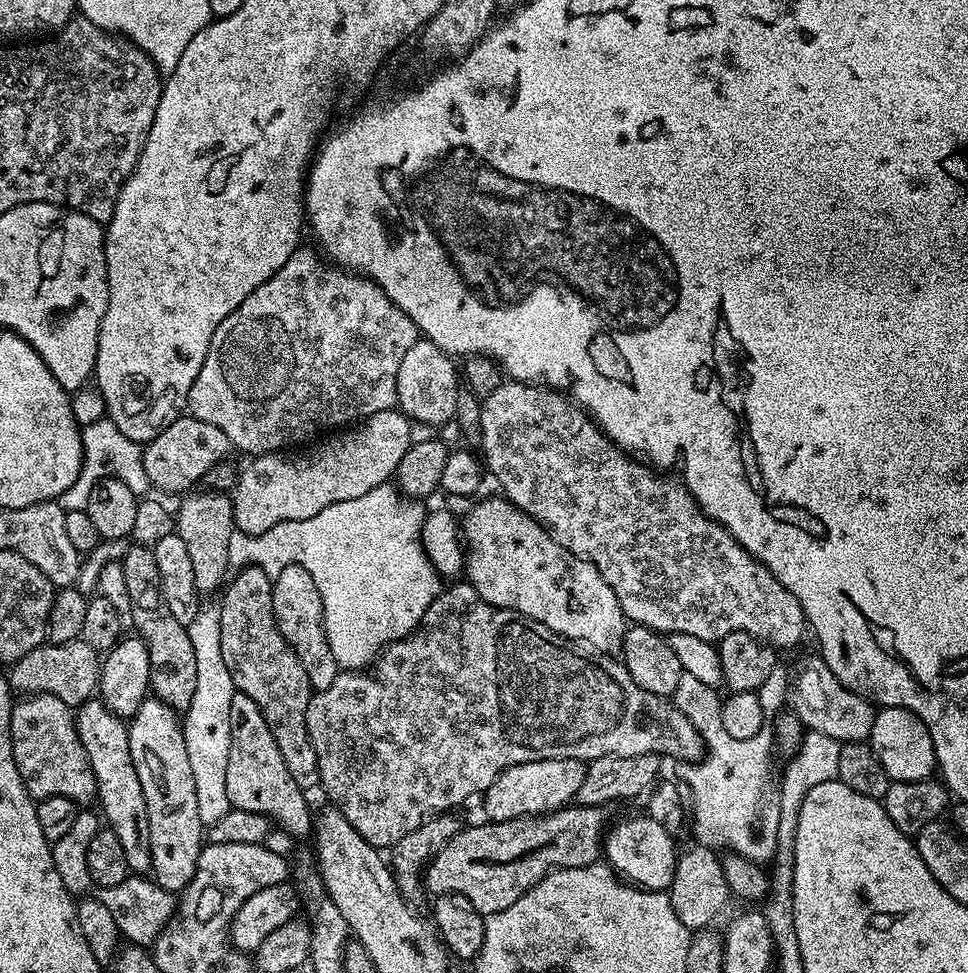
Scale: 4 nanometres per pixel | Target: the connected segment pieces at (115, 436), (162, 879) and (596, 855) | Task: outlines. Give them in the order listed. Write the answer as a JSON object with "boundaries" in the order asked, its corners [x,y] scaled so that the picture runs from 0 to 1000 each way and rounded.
{"boundaries":[[[[106,431],[96,436],[86,437],[85,447],[87,449],[87,478],[81,487],[81,491],[72,504],[68,504],[61,510],[60,517],[67,526],[86,526],[89,516],[93,512],[93,504],[105,491],[121,489],[123,493],[128,493],[134,504],[138,504],[140,511],[150,509],[149,505],[154,505],[155,498],[151,491],[151,479],[149,478],[149,467],[146,457],[139,456],[117,432]]],[[[151,717],[132,744],[132,762],[138,791],[143,791],[143,804],[147,804],[147,816],[151,816],[151,841],[155,841],[155,900],[167,915],[185,919],[200,902],[207,873],[213,863],[213,848],[207,844],[205,837],[205,816],[200,813],[200,794],[196,787],[196,775],[192,775],[187,737],[168,719]]],[[[588,828],[575,835],[564,835],[560,839],[540,839],[534,843],[513,843],[492,847],[489,851],[480,850],[469,857],[469,861],[461,864],[457,874],[452,874],[452,878],[442,885],[436,903],[447,922],[477,919],[486,923],[490,935],[497,937],[500,942],[518,937],[523,935],[523,931],[531,931],[539,919],[549,915],[566,897],[576,892],[596,892],[617,887],[626,867],[624,846],[628,839],[624,835],[627,834],[620,828]]]]}

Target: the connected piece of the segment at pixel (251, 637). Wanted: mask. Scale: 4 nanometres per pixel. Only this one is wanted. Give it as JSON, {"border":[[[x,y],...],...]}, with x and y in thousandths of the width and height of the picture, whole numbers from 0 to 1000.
{"border":[[[263,582],[249,584],[243,591],[235,597],[225,620],[227,671],[233,680],[233,689],[238,689],[244,710],[254,713],[254,717],[259,717],[267,730],[271,730],[271,738],[275,738],[275,746],[279,746],[287,771],[291,771],[300,800],[304,800],[312,811],[330,811],[329,775],[324,775],[316,750],[316,730],[324,708],[320,705],[320,697],[316,697],[312,680],[308,680],[308,672],[300,668],[285,642],[281,622],[282,593],[274,585]]]}

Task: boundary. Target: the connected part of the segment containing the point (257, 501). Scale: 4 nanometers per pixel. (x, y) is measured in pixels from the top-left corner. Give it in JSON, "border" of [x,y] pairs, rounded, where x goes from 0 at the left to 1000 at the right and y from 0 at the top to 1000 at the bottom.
{"border":[[[409,419],[403,421],[395,421],[390,425],[381,428],[369,435],[367,438],[361,439],[358,442],[348,443],[346,446],[340,447],[339,453],[336,456],[331,456],[327,460],[322,460],[318,465],[318,469],[306,469],[301,473],[298,467],[269,467],[257,475],[253,481],[247,486],[244,493],[242,505],[239,507],[240,523],[242,524],[242,532],[244,533],[245,544],[259,551],[271,549],[275,545],[279,545],[279,541],[287,541],[287,536],[300,536],[301,534],[311,534],[312,532],[324,532],[324,528],[329,528],[333,524],[337,524],[337,520],[345,520],[349,516],[357,516],[362,512],[374,512],[374,508],[380,507],[381,504],[386,504],[390,499],[402,496],[408,490],[411,483],[411,475],[415,475],[415,471],[419,467],[419,462],[426,459],[425,442],[427,433],[423,432],[416,423]]]}

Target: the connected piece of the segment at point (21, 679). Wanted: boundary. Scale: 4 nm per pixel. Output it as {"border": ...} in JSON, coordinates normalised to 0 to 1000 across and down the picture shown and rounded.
{"border":[[[85,657],[56,662],[40,662],[31,672],[11,683],[12,691],[7,692],[8,702],[17,713],[52,713],[64,717],[71,726],[82,726],[88,719],[96,718],[103,702],[104,675]]]}

